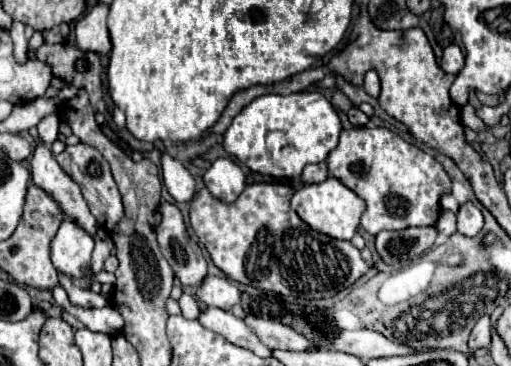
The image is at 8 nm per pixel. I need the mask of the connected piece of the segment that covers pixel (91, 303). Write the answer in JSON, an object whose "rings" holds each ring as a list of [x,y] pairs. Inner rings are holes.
{"rings":[[[59,275],[59,283],[67,291],[73,305],[81,305],[81,307],[105,307],[105,305],[109,305],[109,301],[103,295],[93,293],[91,289],[77,289],[71,283],[71,277],[67,277],[67,275]]]}

